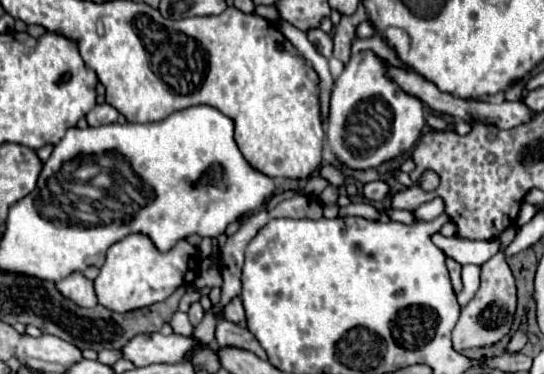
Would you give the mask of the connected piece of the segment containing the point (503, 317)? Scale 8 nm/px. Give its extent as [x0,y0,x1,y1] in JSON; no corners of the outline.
[453,225,517,351]

